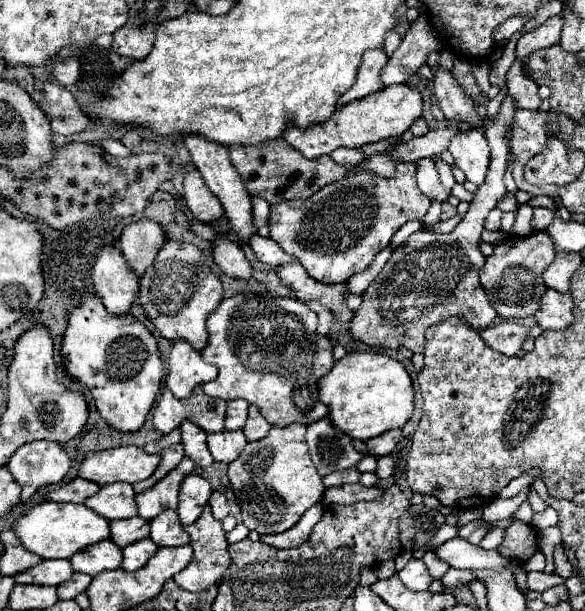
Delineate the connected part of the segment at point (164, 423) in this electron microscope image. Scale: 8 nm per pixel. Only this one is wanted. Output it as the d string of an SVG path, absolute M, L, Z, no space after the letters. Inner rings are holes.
M196 387L186 399L176 399L166 389L154 409L154 427L166 435L180 427L182 421L192 421L206 433L218 433L224 429L224 415L226 401L204 395L200 387Z

